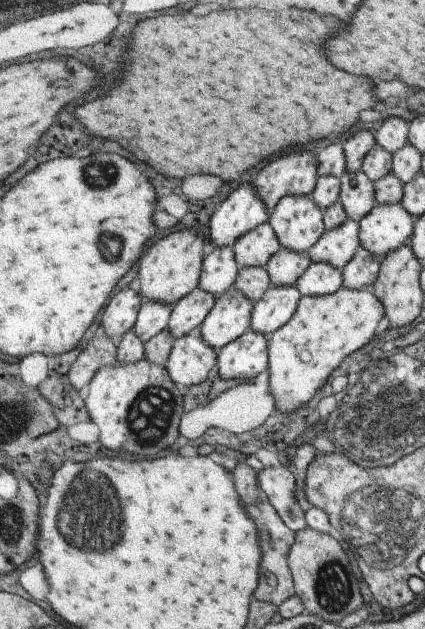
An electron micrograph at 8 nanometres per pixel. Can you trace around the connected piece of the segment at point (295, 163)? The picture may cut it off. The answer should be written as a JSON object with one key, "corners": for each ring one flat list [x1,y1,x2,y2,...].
{"corners":[[294,152,272,160,255,180,255,187,273,213,286,196,313,196,319,183,319,156]]}

